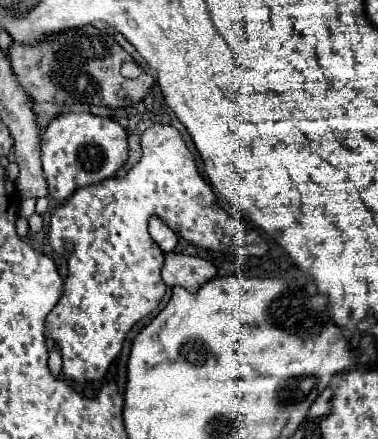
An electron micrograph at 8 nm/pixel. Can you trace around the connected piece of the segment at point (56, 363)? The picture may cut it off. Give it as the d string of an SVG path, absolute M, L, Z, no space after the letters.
M54 345L52 351L50 351L50 361L48 361L48 365L50 365L52 375L60 375L60 371L62 371L62 353L60 353L60 349L58 349L56 345Z

